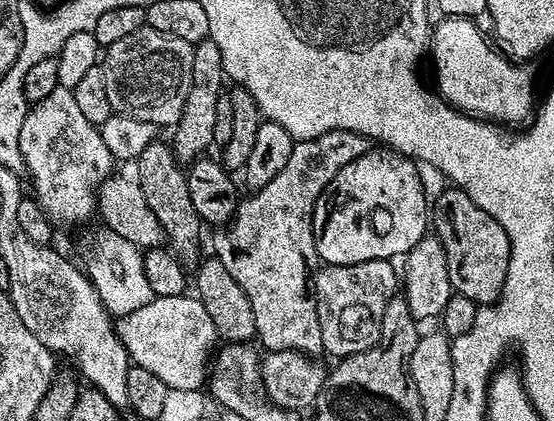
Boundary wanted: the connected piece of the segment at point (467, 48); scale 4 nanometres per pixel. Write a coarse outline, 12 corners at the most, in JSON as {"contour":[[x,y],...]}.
{"contour":[[476,21],[431,30],[440,97],[497,124],[535,110],[532,72]]}

